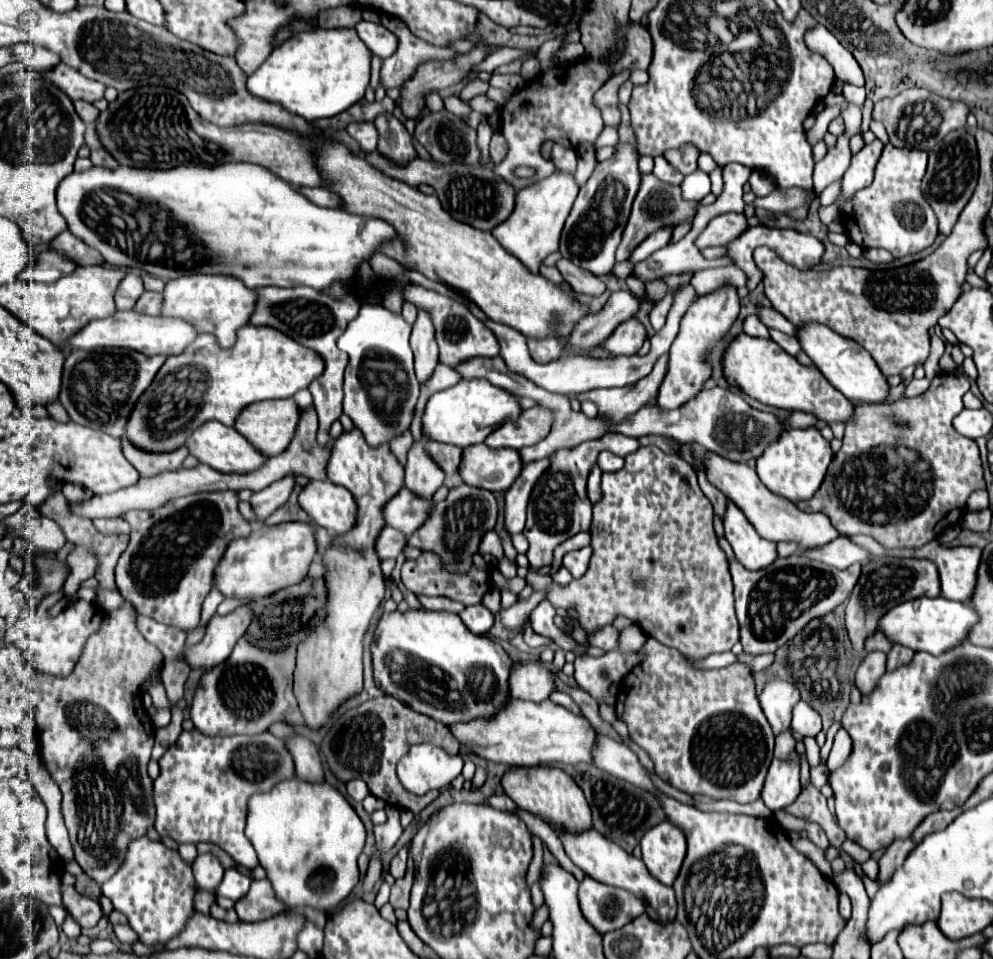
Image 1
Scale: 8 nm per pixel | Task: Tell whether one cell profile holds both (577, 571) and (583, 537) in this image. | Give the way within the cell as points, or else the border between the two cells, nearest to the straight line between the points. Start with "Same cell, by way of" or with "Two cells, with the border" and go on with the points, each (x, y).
Two cells, with the border (562, 567), (562, 559), (565, 557), (565, 554), (567, 554), (567, 552), (572, 552), (590, 545)

